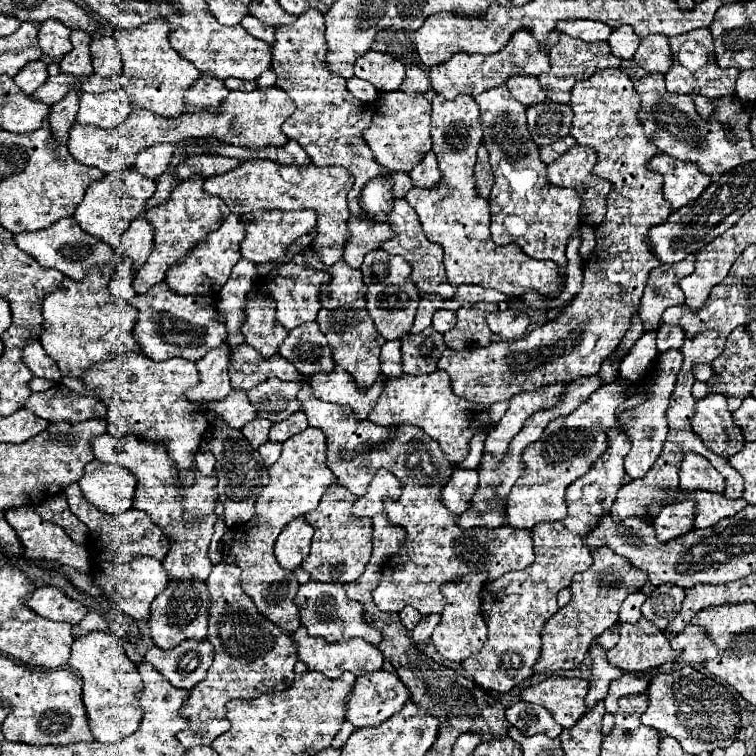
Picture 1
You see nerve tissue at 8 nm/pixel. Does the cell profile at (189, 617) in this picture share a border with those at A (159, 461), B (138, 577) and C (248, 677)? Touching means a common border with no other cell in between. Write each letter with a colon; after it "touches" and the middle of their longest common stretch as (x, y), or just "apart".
A: touches (189, 576)
B: touches (154, 599)
C: touches (209, 607)

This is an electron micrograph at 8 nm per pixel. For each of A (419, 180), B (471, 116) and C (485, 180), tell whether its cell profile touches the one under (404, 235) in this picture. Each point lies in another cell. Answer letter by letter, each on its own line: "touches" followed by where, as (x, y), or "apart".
A: apart
B: touches (431, 241)
C: apart

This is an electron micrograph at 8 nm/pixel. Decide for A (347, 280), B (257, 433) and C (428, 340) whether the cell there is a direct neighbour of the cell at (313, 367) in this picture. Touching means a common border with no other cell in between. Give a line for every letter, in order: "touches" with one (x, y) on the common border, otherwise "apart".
A: touches (327, 342)
B: apart
C: apart

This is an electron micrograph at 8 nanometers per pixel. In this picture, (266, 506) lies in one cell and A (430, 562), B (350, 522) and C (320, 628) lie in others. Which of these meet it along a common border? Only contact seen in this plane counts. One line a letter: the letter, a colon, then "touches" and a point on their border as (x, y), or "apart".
A: touches (326, 451)
B: touches (321, 498)
C: touches (297, 609)

